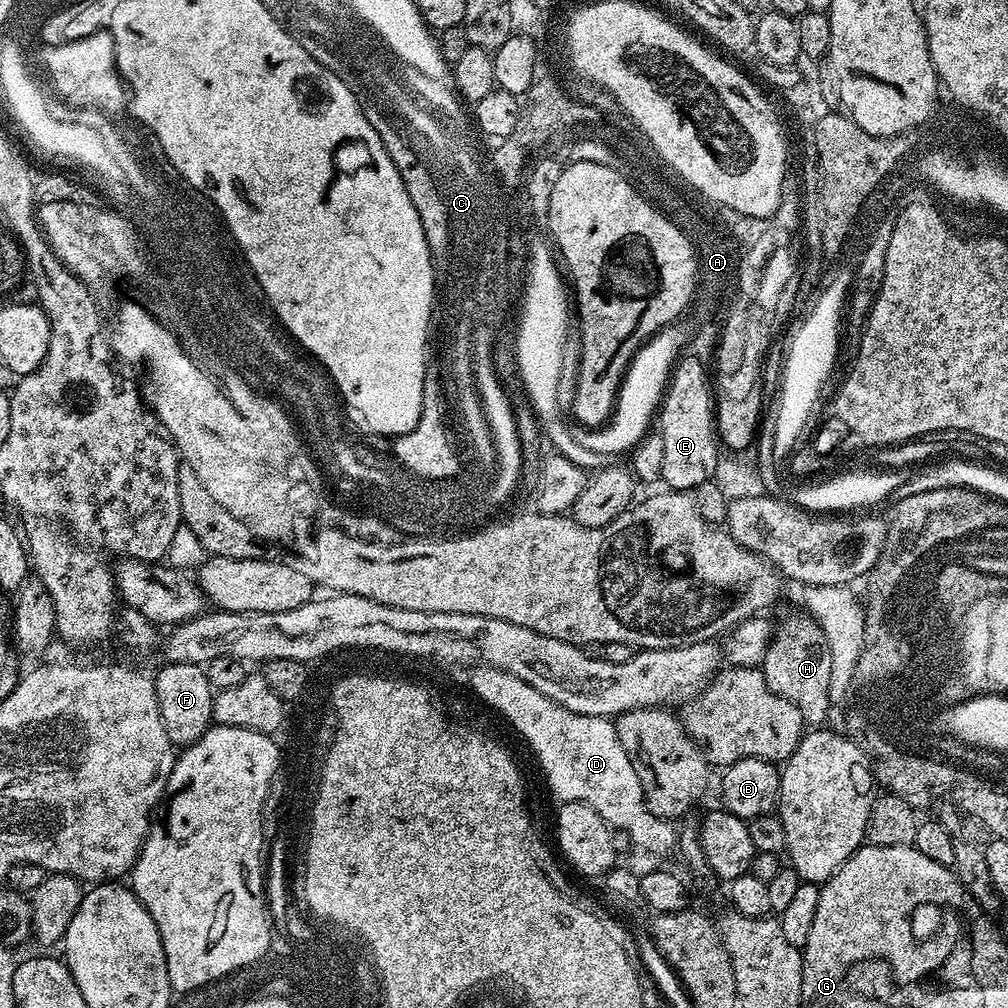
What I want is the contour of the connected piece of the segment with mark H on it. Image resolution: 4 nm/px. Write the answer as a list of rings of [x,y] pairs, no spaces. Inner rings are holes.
[[[804,616],[792,619],[784,628],[775,629],[760,668],[766,678],[766,686],[770,686],[774,694],[786,698],[786,702],[793,704],[800,711],[800,717],[805,725],[820,726],[825,723],[833,707],[830,698],[831,654],[819,623],[813,617]]]

